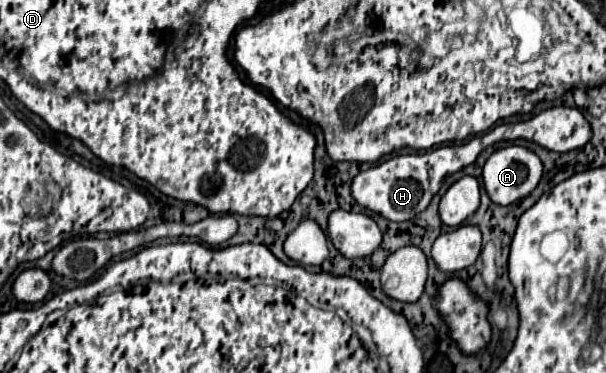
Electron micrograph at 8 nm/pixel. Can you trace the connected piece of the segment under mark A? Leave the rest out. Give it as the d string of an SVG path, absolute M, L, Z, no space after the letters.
M509 145L503 149L497 149L485 163L483 167L483 185L491 197L493 203L497 205L509 205L515 203L517 199L527 197L539 183L543 173L541 159L527 147L521 145Z

